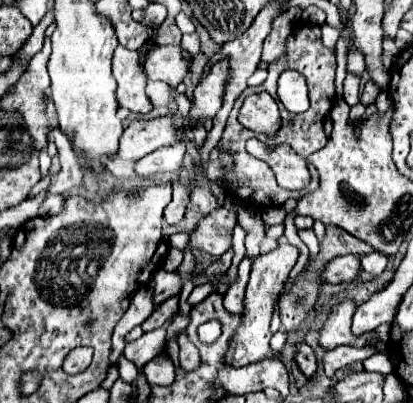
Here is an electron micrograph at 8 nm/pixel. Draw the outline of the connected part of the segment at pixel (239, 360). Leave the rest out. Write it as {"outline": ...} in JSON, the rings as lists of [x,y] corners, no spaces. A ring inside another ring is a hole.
{"outline":[[[282,239],[278,241],[276,249],[258,255],[252,263],[252,273],[250,273],[250,281],[246,287],[246,299],[244,299],[244,323],[240,325],[240,331],[234,335],[232,339],[232,347],[226,355],[226,361],[232,363],[234,367],[242,367],[254,361],[262,361],[262,359],[280,359],[282,355],[278,351],[270,349],[270,317],[272,317],[272,305],[274,299],[282,293],[282,285],[288,279],[290,269],[296,265],[300,257],[300,249],[294,245],[282,245]]]}

